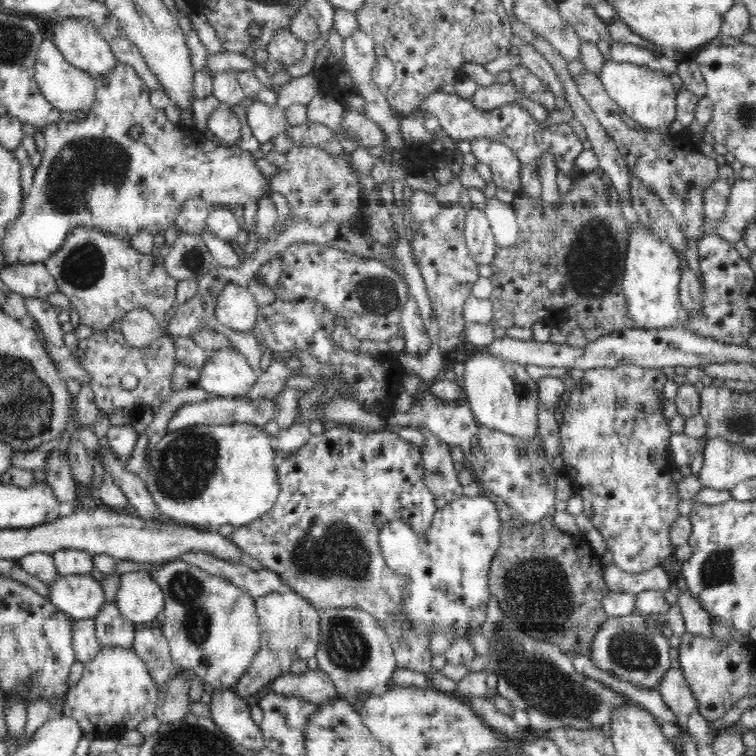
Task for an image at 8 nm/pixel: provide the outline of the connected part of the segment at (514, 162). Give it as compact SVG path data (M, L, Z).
M475 138L471 139L471 152L479 162L490 168L492 182L497 188L510 190L515 194L523 192L520 181L523 164L512 149L488 138Z

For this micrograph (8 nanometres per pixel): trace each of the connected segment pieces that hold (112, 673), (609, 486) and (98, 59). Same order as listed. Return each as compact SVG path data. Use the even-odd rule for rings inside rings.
M104 646L84 664L82 677L68 690L61 713L75 718L84 734L95 738L119 737L155 716L158 699L159 687L133 648Z
M628 364L620 366L619 368L596 368L589 369L584 373L580 381L569 384L568 391L568 408L564 412L562 424L560 424L560 444L562 444L562 458L563 458L563 474L568 476L572 482L574 494L579 495L583 499L584 510L583 513L587 515L592 521L600 534L602 534L606 541L607 548L612 551L613 563L628 574L640 574L644 570L650 570L654 566L664 564L666 559L674 552L672 541L670 541L670 528L674 524L674 520L680 516L678 504L681 497L678 493L678 485L672 479L672 472L676 468L670 465L669 441L673 436L670 431L668 421L664 418L662 413L662 404L664 398L662 390L664 384L667 382L667 377L663 374L662 369L658 368L642 368Z
M68 18L54 26L52 41L70 64L94 79L116 66L111 46L88 19Z

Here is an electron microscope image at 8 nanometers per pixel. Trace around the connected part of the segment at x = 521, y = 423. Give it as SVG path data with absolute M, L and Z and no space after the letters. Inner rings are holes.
M483 350L468 356L464 362L465 400L480 425L514 435L521 440L532 440L539 435L538 382L534 382L525 366L486 354Z

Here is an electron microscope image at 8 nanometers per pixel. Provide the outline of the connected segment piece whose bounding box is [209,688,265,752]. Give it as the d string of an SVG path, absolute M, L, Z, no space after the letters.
M214 688L209 716L232 740L246 750L262 750L264 737L250 716L250 704L234 689Z

